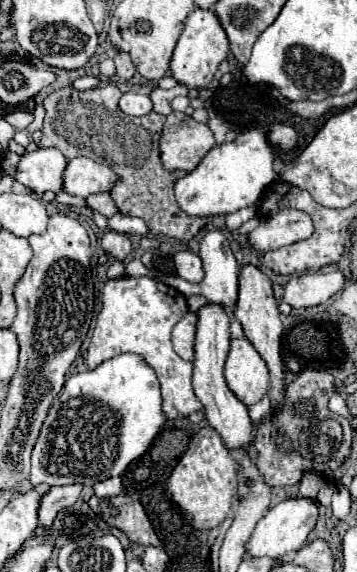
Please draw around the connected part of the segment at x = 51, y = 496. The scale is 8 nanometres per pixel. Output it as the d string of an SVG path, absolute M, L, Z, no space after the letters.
M65 485L65 487L51 487L39 503L39 523L35 529L35 535L43 535L45 529L53 523L55 515L63 507L71 507L77 497L81 495L83 485Z

